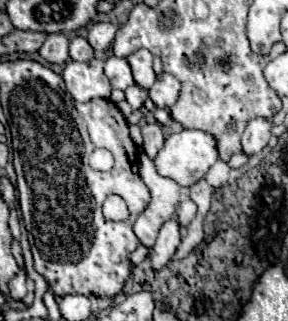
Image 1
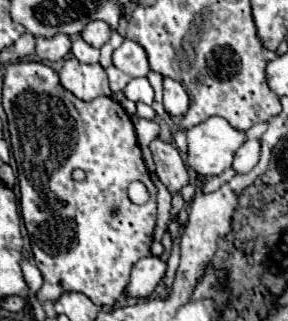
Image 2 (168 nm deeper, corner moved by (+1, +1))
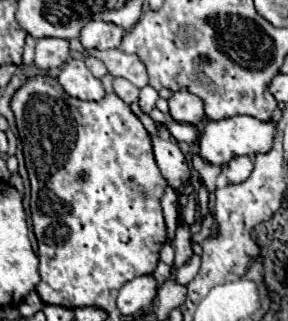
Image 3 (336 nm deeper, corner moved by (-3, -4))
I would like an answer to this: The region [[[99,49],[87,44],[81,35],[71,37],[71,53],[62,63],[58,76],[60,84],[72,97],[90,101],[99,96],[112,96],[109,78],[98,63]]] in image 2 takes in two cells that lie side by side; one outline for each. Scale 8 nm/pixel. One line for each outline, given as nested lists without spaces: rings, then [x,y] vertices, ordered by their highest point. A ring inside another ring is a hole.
[[[75,35],[75,37],[71,37],[70,56],[75,57],[83,64],[96,64],[100,58],[100,51],[87,44],[81,35]]]
[[[67,56],[58,76],[60,84],[72,97],[90,101],[99,96],[112,96],[109,78],[100,63],[83,64],[73,56]]]

